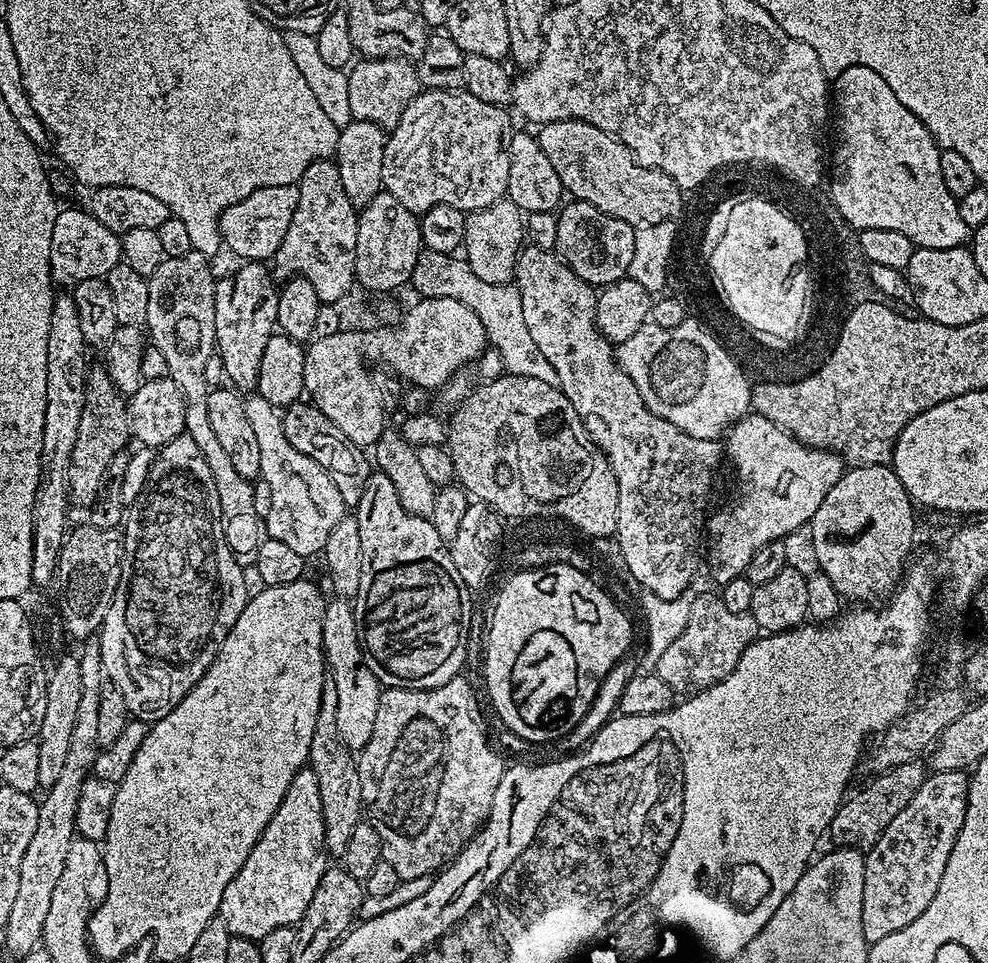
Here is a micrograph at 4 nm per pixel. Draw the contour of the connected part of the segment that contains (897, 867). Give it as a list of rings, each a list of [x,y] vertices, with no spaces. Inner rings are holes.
[[[967,771],[925,775],[922,786],[918,786],[918,794],[910,798],[906,810],[902,810],[902,814],[886,826],[878,842],[867,849],[862,926],[869,945],[910,926],[910,922],[934,902],[938,882],[942,882],[946,862],[950,862],[950,850],[954,850],[954,842],[958,842],[962,822],[966,822],[969,779]]]

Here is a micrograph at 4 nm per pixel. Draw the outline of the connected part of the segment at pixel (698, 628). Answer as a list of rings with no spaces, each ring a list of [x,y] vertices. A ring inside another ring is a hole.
[[[697,595],[692,603],[686,630],[674,638],[666,648],[666,654],[654,662],[654,674],[677,690],[683,684],[693,684],[693,689],[703,690],[726,679],[738,666],[738,658],[751,648],[756,637],[761,635],[758,622],[754,622],[751,612],[735,612],[728,609],[723,595]]]

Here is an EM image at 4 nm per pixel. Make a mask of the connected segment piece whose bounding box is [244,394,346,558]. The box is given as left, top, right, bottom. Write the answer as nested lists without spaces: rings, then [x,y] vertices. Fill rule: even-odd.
[[[259,394],[245,399],[244,409],[258,437],[262,450],[260,476],[271,487],[271,507],[267,521],[267,535],[286,542],[306,558],[323,553],[330,530],[346,515],[346,498],[338,490],[333,473],[328,472],[306,454],[299,452],[284,436],[284,418],[281,409],[266,402]]]

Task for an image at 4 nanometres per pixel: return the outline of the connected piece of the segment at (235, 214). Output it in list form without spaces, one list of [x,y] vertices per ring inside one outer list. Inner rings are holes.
[[[296,184],[266,186],[246,194],[242,202],[234,202],[220,215],[220,239],[225,249],[229,248],[244,262],[268,262],[275,257],[286,230],[290,230],[290,218],[298,206],[299,187]]]

